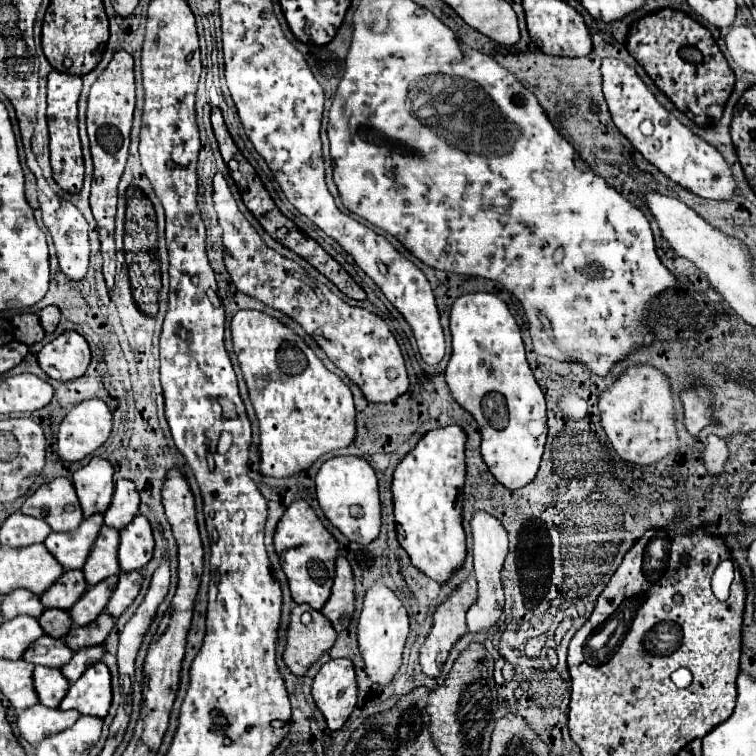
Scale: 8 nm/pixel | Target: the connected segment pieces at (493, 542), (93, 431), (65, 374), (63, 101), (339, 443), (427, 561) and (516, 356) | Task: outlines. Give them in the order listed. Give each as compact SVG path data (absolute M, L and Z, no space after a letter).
M479 509L473 513L469 523L471 523L471 533L473 533L473 561L475 561L475 577L477 577L479 589L477 589L477 601L467 611L467 627L469 627L469 631L481 631L481 629L493 627L503 609L505 599L503 599L499 571L501 571L505 555L509 551L509 547L507 547L509 543L507 543L505 527L491 513Z
M101 399L75 405L57 433L57 455L63 461L81 461L101 447L111 433L111 411Z
M65 331L47 343L39 355L41 369L57 381L71 381L85 373L91 353L89 345L77 331Z
M51 71L47 77L47 121L51 137L51 167L55 183L69 193L79 193L83 187L83 155L77 131L77 101L81 93L81 77Z
M237 311L231 321L233 349L237 353L243 377L247 381L249 399L255 407L261 443L259 443L259 467L263 475L269 477L291 477L307 467L311 467L321 455L347 447L355 439L355 407L349 387L331 373L313 349L285 323L263 313L263 311Z
M447 425L427 431L421 441L399 461L393 473L393 515L397 523L397 541L407 551L411 563L443 583L463 565L465 531L461 525L463 481L465 481L465 431L459 425Z
M477 291L455 299L449 327L453 335L453 353L445 371L445 381L455 401L479 423L483 437L481 455L495 479L507 489L525 487L533 481L541 463L547 417L543 391L525 359L519 325L499 295Z

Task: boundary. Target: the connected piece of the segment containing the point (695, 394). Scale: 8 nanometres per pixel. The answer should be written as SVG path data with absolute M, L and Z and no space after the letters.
M693 387L691 391L681 393L685 407L685 427L691 435L697 435L709 423L709 395L703 387Z

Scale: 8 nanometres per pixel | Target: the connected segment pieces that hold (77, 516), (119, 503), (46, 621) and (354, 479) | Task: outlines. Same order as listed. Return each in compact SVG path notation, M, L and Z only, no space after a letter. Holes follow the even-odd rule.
M63 477L41 485L33 495L29 495L21 507L21 513L43 519L53 531L59 533L73 531L83 521L73 483Z
M129 479L115 481L115 493L109 509L105 511L105 525L113 529L123 529L133 521L133 517L139 511L139 493L135 489L135 483Z
M45 609L39 617L39 625L49 637L65 637L73 625L69 613L63 609Z
M339 455L327 459L315 477L317 487L317 501L323 509L325 517L349 539L355 543L371 543L379 535L381 527L381 505L379 505L379 489L377 477L371 465L355 455ZM353 507L361 509L359 515L353 515Z

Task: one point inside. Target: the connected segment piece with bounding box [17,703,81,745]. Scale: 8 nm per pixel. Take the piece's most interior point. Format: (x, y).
(37, 722)

